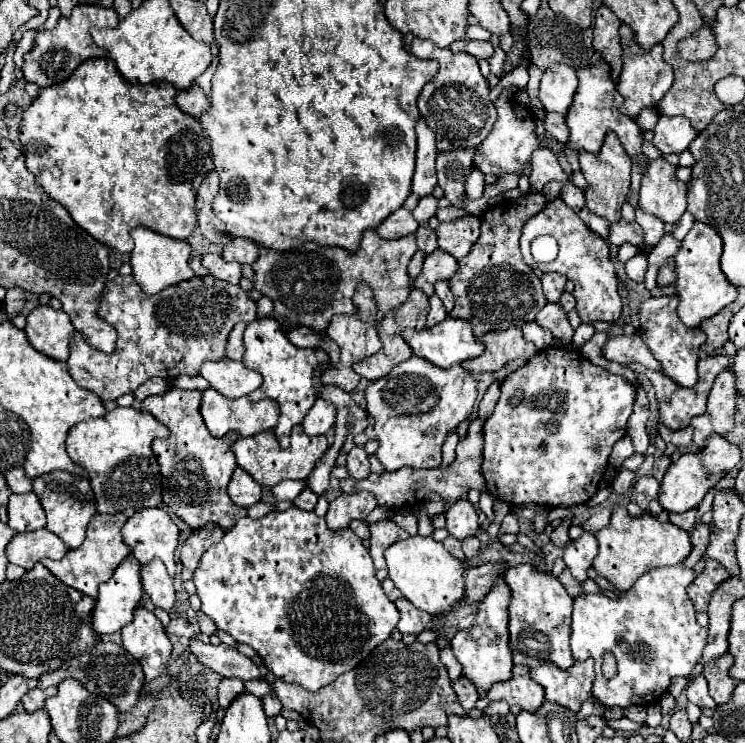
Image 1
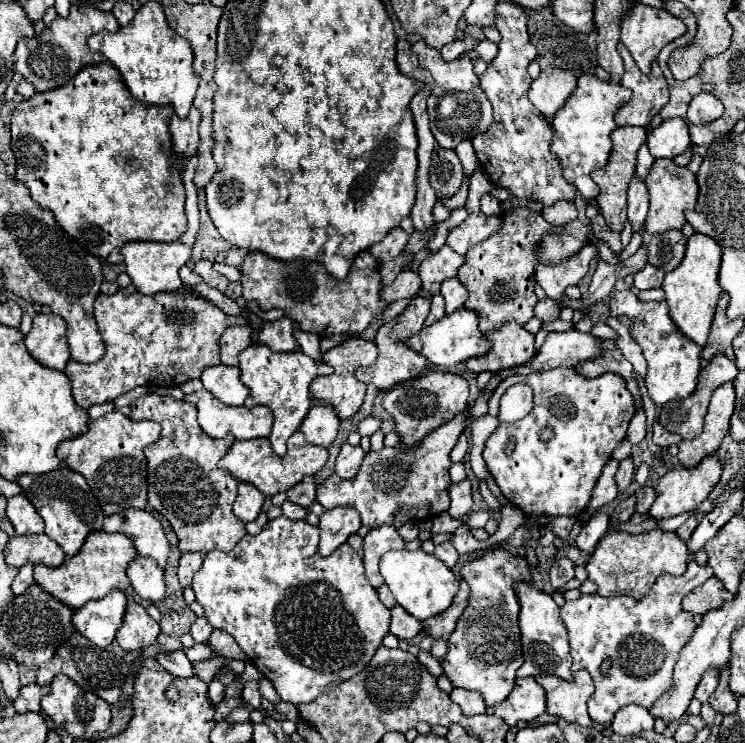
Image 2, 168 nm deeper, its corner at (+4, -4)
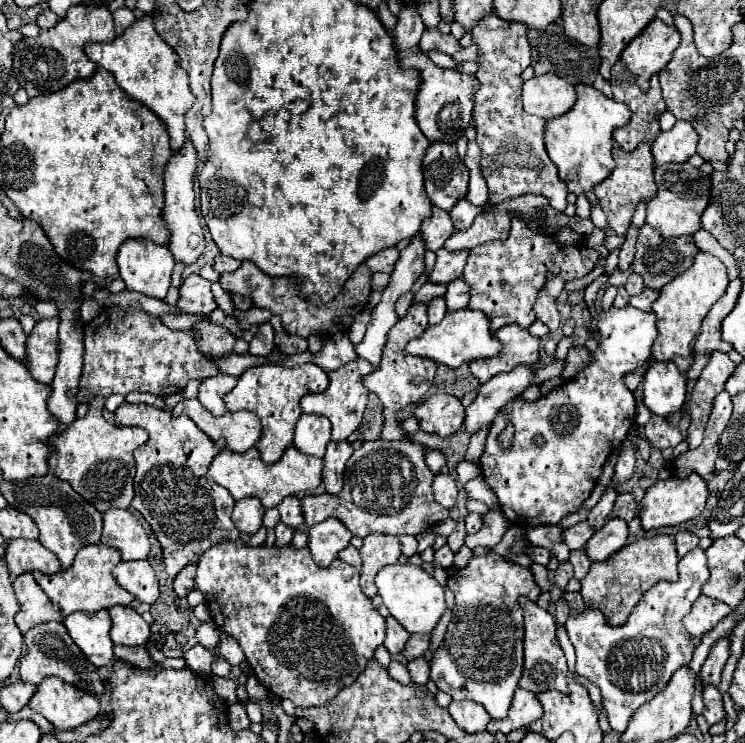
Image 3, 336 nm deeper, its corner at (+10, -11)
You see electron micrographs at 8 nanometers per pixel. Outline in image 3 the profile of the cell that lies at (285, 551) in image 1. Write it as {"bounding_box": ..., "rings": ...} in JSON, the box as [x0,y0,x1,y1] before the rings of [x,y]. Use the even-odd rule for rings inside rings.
{"bounding_box":[196,541,386,707],"rings":[[[242,541],[218,543],[198,561],[196,589],[206,597],[214,625],[240,643],[256,679],[272,695],[290,699],[296,707],[324,705],[336,697],[340,689],[356,681],[376,647],[384,643],[386,621],[362,593],[358,569],[342,559],[334,559],[330,567],[320,569],[312,561],[308,547],[278,547],[276,543],[270,547],[248,547]]]}

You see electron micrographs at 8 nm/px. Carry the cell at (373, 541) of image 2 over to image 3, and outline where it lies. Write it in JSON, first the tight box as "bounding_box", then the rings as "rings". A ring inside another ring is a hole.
{"bounding_box":[360,533,400,597],"rings":[[[372,533],[364,537],[364,545],[360,549],[362,555],[362,569],[360,569],[360,585],[366,597],[376,595],[374,577],[376,573],[392,563],[398,563],[400,557],[400,541],[394,535]]]}

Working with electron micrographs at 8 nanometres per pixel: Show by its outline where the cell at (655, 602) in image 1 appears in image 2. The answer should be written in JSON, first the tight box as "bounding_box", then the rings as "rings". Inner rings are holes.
{"bounding_box":[560,560,712,724],"rings":[[[690,560],[688,570],[682,576],[660,574],[648,596],[642,600],[630,596],[604,598],[600,594],[582,594],[578,600],[562,606],[560,618],[570,638],[572,670],[586,668],[596,684],[596,692],[588,700],[592,720],[598,724],[612,722],[614,714],[628,704],[650,708],[658,696],[670,688],[678,654],[696,630],[694,616],[684,612],[680,602],[710,576],[712,568],[708,564],[700,566],[696,560]],[[604,660],[612,662],[606,674],[600,670]]]}

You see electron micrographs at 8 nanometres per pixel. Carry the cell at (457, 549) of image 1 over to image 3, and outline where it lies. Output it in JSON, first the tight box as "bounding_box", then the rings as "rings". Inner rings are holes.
{"bounding_box":[434,545,454,569],"rings":[[[444,545],[444,547],[440,547],[440,549],[434,553],[434,561],[436,561],[438,565],[442,565],[444,569],[450,569],[450,565],[454,563],[454,553],[450,551],[448,545]]]}

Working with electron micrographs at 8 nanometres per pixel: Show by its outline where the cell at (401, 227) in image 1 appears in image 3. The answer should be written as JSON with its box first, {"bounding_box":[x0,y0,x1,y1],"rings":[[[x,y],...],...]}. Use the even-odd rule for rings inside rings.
{"bounding_box":[366,247,398,273],"rings":[[[388,247],[382,249],[378,253],[374,253],[372,257],[366,259],[366,265],[370,271],[384,271],[384,273],[392,273],[392,267],[398,261],[398,249],[396,247]]]}

